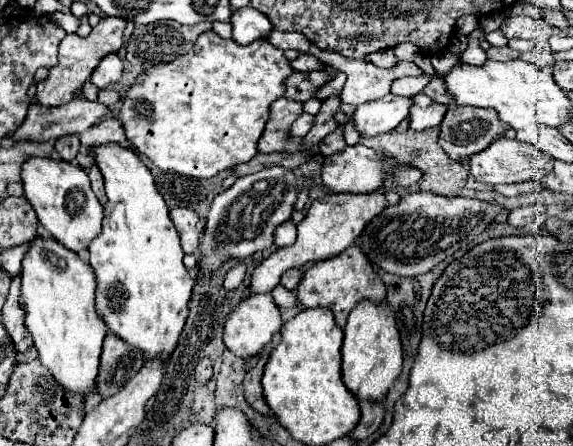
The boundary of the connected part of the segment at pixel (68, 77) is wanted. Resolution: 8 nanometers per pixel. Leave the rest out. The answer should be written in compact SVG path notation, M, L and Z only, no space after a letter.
M103 18L87 38L81 38L77 34L67 34L59 46L59 64L49 70L47 80L37 84L37 100L41 106L61 106L69 100L73 100L75 90L81 88L91 72L97 68L101 58L105 54L113 54L123 44L123 30L127 22L123 18Z

